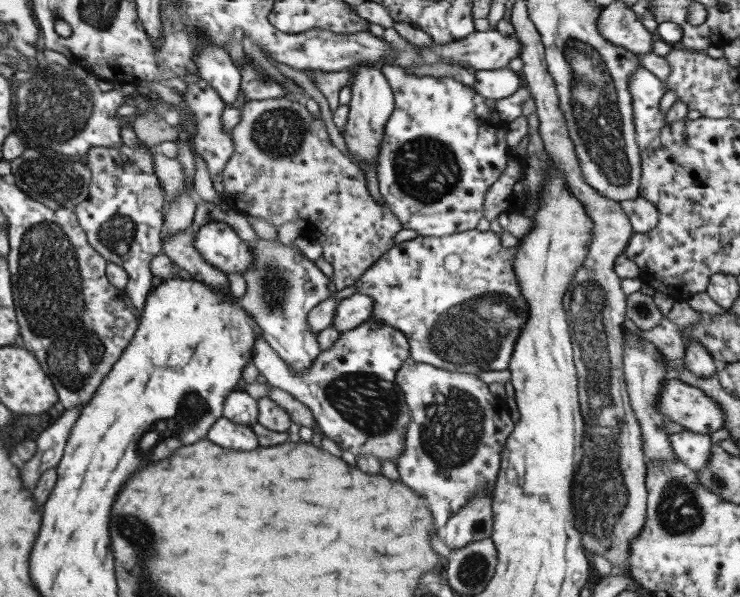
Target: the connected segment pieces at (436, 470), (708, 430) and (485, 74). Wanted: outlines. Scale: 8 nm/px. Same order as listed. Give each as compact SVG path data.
M408 358L396 373L398 384L408 408L410 423L406 429L406 447L396 461L400 480L422 494L434 514L436 528L460 511L478 491L493 495L494 485L501 466L501 457L515 424L505 402L490 393L490 388L478 374L443 370L436 366L413 362Z
M665 378L655 405L662 416L698 434L711 435L724 428L724 414L703 391L681 380Z
M507 67L496 70L478 70L474 74L475 82L472 88L476 89L478 94L485 99L508 98L522 86L522 80L518 73Z

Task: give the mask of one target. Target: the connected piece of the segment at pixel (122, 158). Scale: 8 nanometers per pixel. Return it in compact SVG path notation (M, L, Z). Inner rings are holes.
M122 144L118 148L96 146L96 148L88 150L83 160L90 168L90 186L88 187L87 198L72 209L86 233L90 246L108 262L121 266L128 273L128 284L124 289L130 297L133 314L139 316L152 288L153 274L150 271L152 258L163 252L163 208L167 204L166 192L160 186L160 178L154 172L152 149L144 144L140 144L136 148L126 146L126 144Z

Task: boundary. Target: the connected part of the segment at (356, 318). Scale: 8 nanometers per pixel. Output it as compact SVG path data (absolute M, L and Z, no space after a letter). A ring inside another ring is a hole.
M354 293L340 301L334 320L333 328L336 328L341 334L346 330L352 330L360 323L368 321L372 316L372 297L368 294Z

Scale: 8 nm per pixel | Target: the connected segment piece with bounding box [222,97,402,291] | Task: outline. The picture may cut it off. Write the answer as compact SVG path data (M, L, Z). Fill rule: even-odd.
M286 97L248 100L240 102L238 109L240 122L231 131L232 156L222 170L227 202L249 218L263 218L277 230L288 221L298 221L321 244L322 256L333 266L332 280L337 290L353 285L395 245L394 236L402 230L402 221L388 204L380 204L370 195L364 171L334 146L325 122L314 117L303 101L296 102Z

